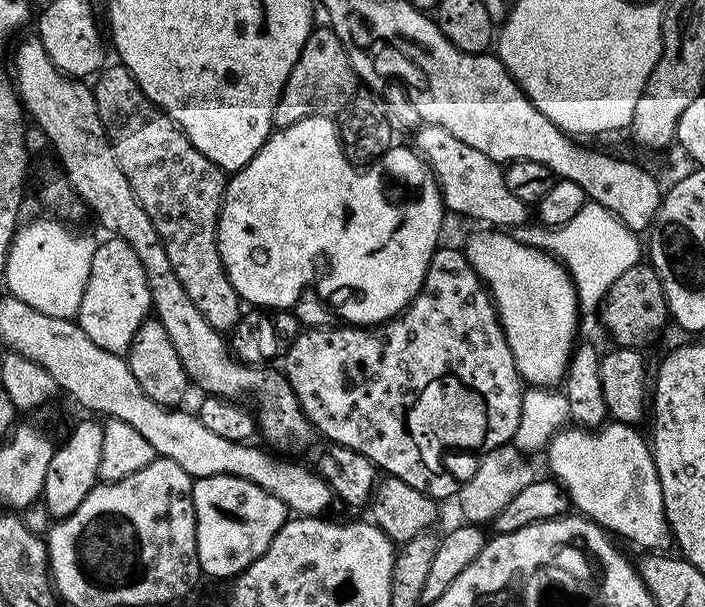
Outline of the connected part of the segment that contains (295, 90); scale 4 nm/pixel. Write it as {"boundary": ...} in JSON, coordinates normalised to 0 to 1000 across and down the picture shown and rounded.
{"boundary":[[[444,44],[443,54],[434,63],[434,76],[428,76],[428,89],[423,89],[423,102],[417,102],[417,115],[411,115],[411,129],[406,129],[406,142],[394,161],[394,175],[389,181],[387,206],[391,211],[417,208],[417,201],[428,201],[428,194],[441,191],[481,193],[489,175],[499,166],[499,157],[508,148],[505,138],[505,112],[499,107],[501,87],[491,82],[491,76],[471,53],[470,44]]]}

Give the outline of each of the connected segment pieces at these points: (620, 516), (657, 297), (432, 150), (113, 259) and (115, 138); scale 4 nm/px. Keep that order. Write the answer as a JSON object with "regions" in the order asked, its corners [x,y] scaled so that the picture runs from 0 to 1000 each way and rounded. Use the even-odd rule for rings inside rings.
{"regions":[[[[858,697],[855,702],[835,708],[821,702],[801,702],[790,712],[774,740],[777,771],[796,804],[806,812],[816,839],[833,855],[850,863],[858,876],[870,885],[881,883],[913,906],[942,906],[950,896],[948,848],[942,840],[939,794],[933,787],[930,763],[925,753],[923,736],[902,713],[895,699]]],[[[919,432],[901,435],[894,438],[894,445],[887,445],[877,458],[877,465],[871,465],[871,471],[862,474],[862,483],[854,489],[854,501],[862,554],[875,573],[918,575],[918,567],[950,534],[939,465]]],[[[597,203],[594,209],[587,242],[613,275],[613,285],[624,303],[631,344],[637,351],[648,349],[652,356],[682,362],[687,367],[682,371],[702,372],[709,379],[728,379],[750,367],[752,339],[740,333],[740,326],[729,326],[729,320],[723,320],[711,272],[689,260],[689,254],[672,247],[672,241],[661,241],[661,234],[627,214],[627,208]]],[[[148,392],[129,417],[128,458],[122,458],[122,478],[105,526],[133,570],[145,570],[152,580],[180,582],[190,550],[196,550],[196,537],[201,537],[216,514],[207,445],[201,445],[196,418],[190,418],[179,399],[163,392]]],[[[169,102],[160,105],[160,112],[149,110],[135,127],[130,153],[133,168],[139,168],[139,194],[145,194],[145,208],[156,227],[162,260],[167,260],[173,287],[179,287],[179,300],[184,300],[184,313],[190,313],[190,326],[196,326],[196,333],[201,333],[201,346],[213,353],[213,366],[218,366],[218,379],[224,379],[230,405],[235,405],[241,438],[247,438],[252,465],[258,465],[264,484],[270,484],[270,498],[275,498],[275,504],[287,511],[287,524],[292,524],[298,537],[313,544],[329,540],[339,527],[342,532],[343,496],[315,438],[306,397],[312,341],[318,331],[318,313],[323,306],[325,292],[318,278],[298,267],[292,254],[287,254],[274,241],[270,227],[264,227],[260,214],[226,175],[213,168],[213,161],[207,161],[201,142],[196,142],[184,115],[179,115]]]]}

